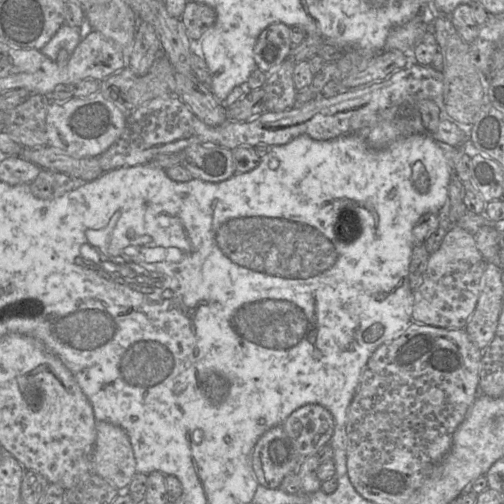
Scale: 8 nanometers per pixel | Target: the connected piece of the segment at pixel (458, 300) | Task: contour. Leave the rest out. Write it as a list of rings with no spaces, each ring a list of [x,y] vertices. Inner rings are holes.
[[[450,227],[439,249],[429,255],[422,282],[413,293],[412,321],[440,328],[465,329],[477,304],[486,263],[474,235],[461,227]]]

